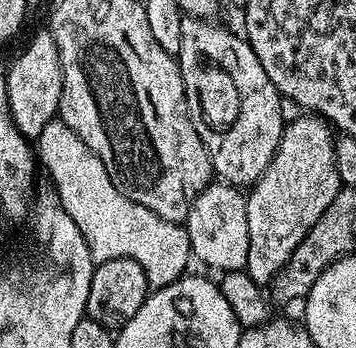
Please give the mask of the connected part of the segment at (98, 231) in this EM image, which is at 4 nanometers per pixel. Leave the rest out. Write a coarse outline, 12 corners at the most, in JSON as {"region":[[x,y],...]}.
{"region":[[55,119],[36,138],[94,262],[136,259],[151,290],[187,272],[185,224],[125,197]]}

